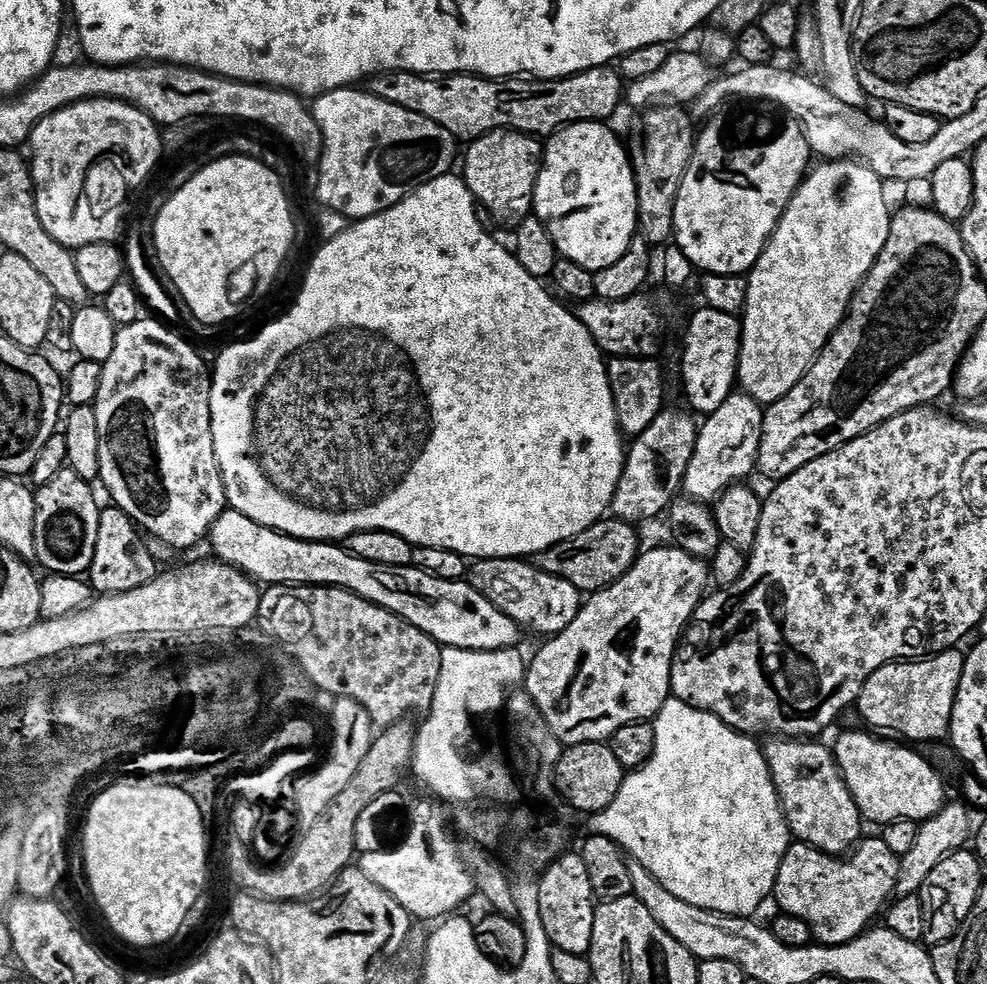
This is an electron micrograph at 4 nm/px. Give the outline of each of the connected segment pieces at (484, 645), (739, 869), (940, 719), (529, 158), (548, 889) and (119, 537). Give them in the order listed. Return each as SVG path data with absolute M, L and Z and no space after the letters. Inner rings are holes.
M226 510L214 522L210 541L215 559L239 568L264 586L311 584L326 588L345 588L418 626L444 648L462 650L502 650L521 642L521 625L514 622L494 602L487 600L467 579L443 580L409 566L382 566L352 556L336 542L299 540L246 518L246 514ZM276 584L276 585L272 585Z
M669 698L669 700L667 700L667 702L661 706L660 713L658 713L654 718L654 727L656 729L656 746L654 748L654 754L652 755L651 759L649 759L647 763L643 764L641 768L629 771L627 775L625 775L624 781L622 782L622 790L618 790L618 798L614 798L614 802L610 802L610 806L605 810L605 812L597 812L591 817L591 831L597 836L605 836L606 838L610 838L616 844L620 845L620 847L624 849L625 853L627 853L627 855L631 857L631 859L635 861L639 867L644 868L647 872L649 872L649 874L652 875L652 877L654 877L658 883L664 884L666 886L666 890L670 890L670 894L674 894L674 898L682 898L682 902L690 902L690 906L698 906L699 908L710 910L711 912L717 912L718 914L747 916L749 918L755 917L757 915L755 912L763 906L764 899L766 899L767 896L769 899L769 897L775 893L776 879L778 878L780 863L784 861L784 856L788 853L788 849L790 847L788 821L784 819L784 807L780 805L780 795L776 789L775 781L772 780L772 771L768 768L768 759L764 756L763 747L761 747L759 743L756 745L755 742L752 741L755 739L753 739L751 735L741 734L737 732L735 728L732 728L726 722L722 722L714 714L698 710L694 706L690 706L686 702L682 702L681 700L675 698Z
M959 647L948 648L927 658L887 664L874 670L858 701L860 716L869 724L865 725L872 730L885 728L888 732L897 732L908 742L940 740L943 736L945 739L952 726L954 702L964 673L965 653L960 651Z
M497 130L487 132L484 136L479 136L476 140L467 145L468 153L463 153L462 164L464 160L464 169L462 175L468 188L475 196L477 205L485 213L489 212L502 227L508 230L515 230L526 217L533 215L534 194L536 193L536 183L540 173L540 165L544 163L543 143L539 144L535 135L526 132L514 132L511 130Z
M565 854L549 865L539 877L542 926L546 926L548 943L557 952L588 956L594 942L594 918L598 901L592 888L591 872L586 870L583 855Z
M108 506L101 511L98 526L98 546L90 569L90 584L97 593L117 596L126 590L138 590L158 575L156 560L143 540L141 529L122 509Z

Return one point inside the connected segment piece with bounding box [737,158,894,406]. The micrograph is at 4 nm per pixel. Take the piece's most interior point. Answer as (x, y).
(833, 229)

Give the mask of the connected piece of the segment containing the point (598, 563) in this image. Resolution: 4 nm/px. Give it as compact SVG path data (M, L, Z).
M605 518L598 521L590 530L550 546L539 557L539 567L558 578L566 578L581 594L600 592L614 582L621 580L636 564L641 555L640 536L631 523L617 518Z

